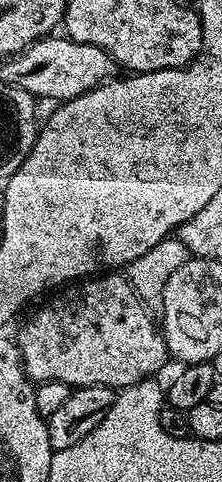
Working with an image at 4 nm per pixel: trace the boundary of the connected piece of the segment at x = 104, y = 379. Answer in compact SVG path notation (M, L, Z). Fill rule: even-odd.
M107 271L102 275L80 279L60 288L43 303L20 327L19 337L17 336L19 354L23 357L23 369L32 382L60 381L77 389L109 387L118 391L136 385L139 381L154 378L151 376L169 361L167 340L163 338L162 328L157 324L156 318L155 321L151 318L154 316L143 304L143 300L135 294L126 276L118 272Z

